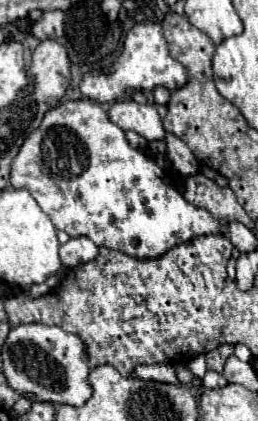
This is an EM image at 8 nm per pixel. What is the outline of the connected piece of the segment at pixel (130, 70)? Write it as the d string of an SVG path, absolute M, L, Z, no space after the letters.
M142 21L142 23L136 23L128 31L122 55L116 59L116 63L102 73L84 75L80 91L86 99L94 99L98 103L108 103L108 101L120 99L126 91L146 91L146 89L154 89L158 85L164 85L172 91L174 87L184 85L186 79L188 79L186 69L176 59L170 57L160 23Z

